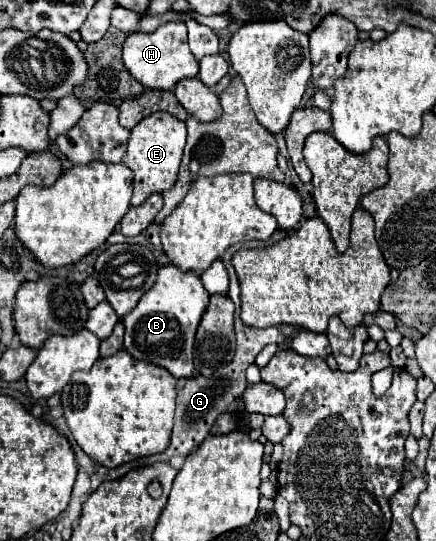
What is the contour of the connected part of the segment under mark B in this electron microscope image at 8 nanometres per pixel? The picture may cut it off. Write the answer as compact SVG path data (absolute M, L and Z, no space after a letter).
M164 265L158 269L158 281L144 293L138 305L122 321L126 325L124 349L140 361L150 361L164 367L172 377L192 377L192 347L194 335L206 311L210 293L204 289L200 275L192 271L180 271L176 265Z

